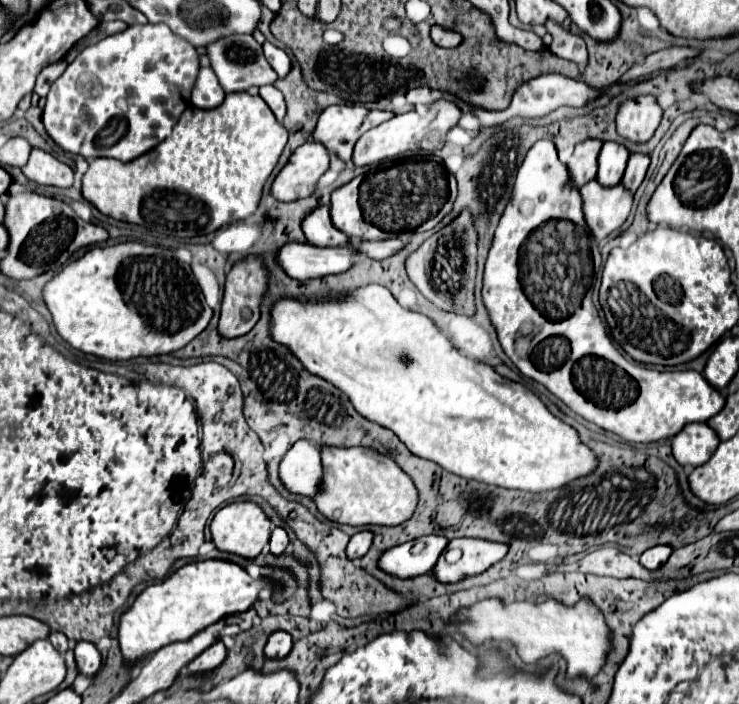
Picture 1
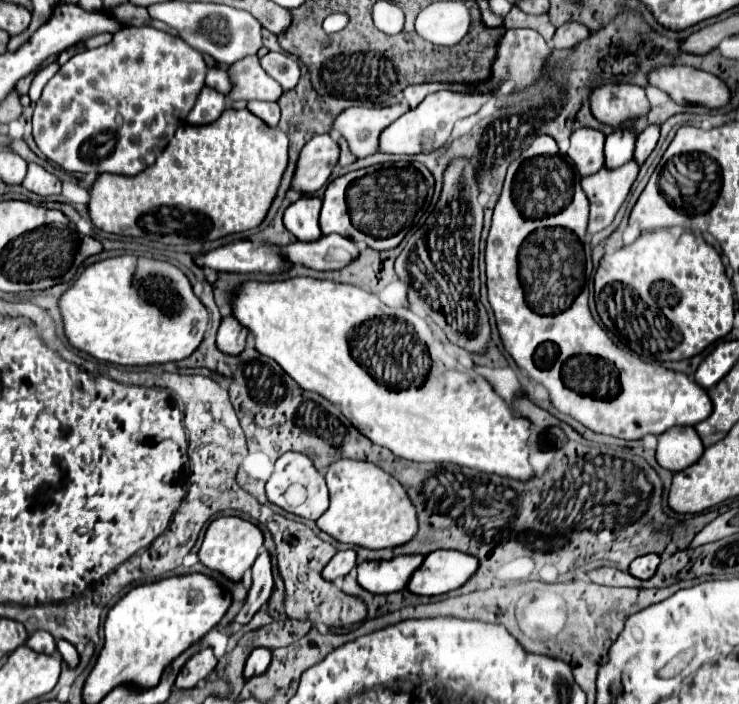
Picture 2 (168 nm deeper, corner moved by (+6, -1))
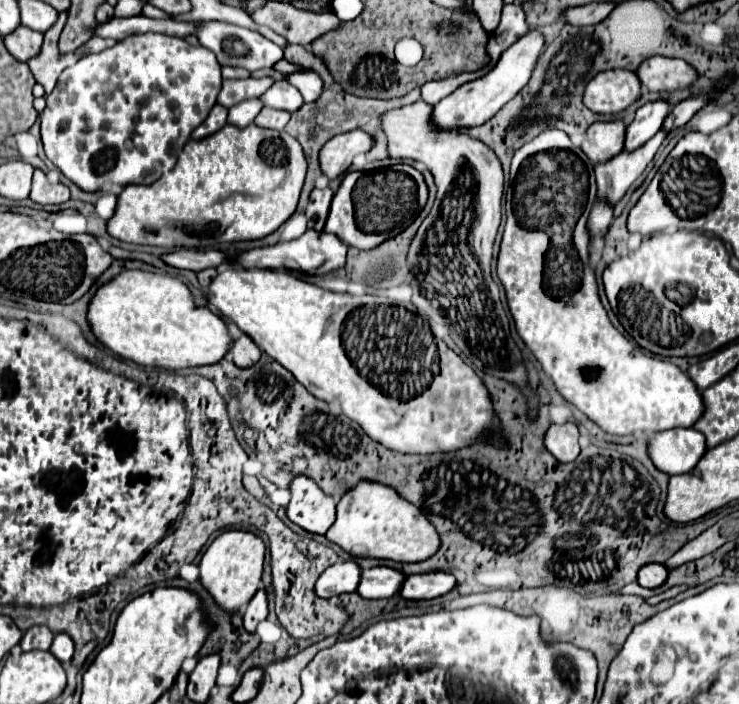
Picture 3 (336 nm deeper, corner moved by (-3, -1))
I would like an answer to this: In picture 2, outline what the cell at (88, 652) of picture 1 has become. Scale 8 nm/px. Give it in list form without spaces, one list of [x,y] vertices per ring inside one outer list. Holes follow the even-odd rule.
[[[58,640],[56,642],[56,650],[60,652],[60,656],[62,656],[62,660],[70,666],[70,668],[74,668],[76,664],[78,664],[78,652],[76,652],[76,648],[70,644],[70,642],[66,642],[66,640]]]

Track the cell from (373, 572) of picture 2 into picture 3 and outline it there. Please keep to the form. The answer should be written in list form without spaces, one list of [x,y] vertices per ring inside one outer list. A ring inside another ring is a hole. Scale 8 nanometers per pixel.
[[[375,566],[363,570],[357,592],[363,598],[393,598],[395,594],[399,594],[403,582],[405,582],[403,572],[393,570],[389,566]]]

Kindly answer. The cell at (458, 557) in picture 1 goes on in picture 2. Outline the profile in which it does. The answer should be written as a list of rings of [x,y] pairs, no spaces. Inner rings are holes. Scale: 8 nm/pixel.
[[[436,550],[410,576],[406,590],[418,596],[440,596],[460,588],[478,568],[478,560],[458,550]]]

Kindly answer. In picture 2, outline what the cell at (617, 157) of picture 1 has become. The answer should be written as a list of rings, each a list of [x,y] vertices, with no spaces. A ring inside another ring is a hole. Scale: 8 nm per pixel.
[[[618,128],[606,136],[606,166],[616,168],[628,162],[634,154],[636,132],[632,128]]]

